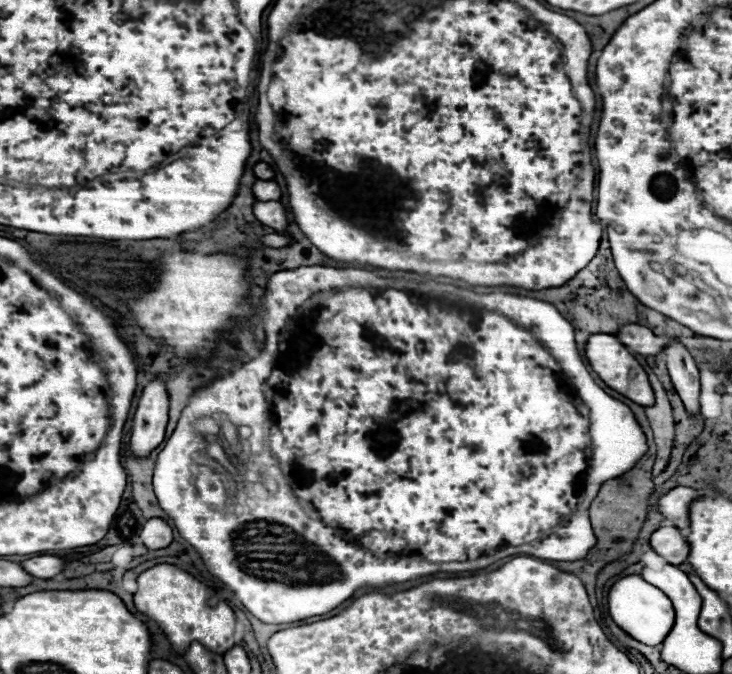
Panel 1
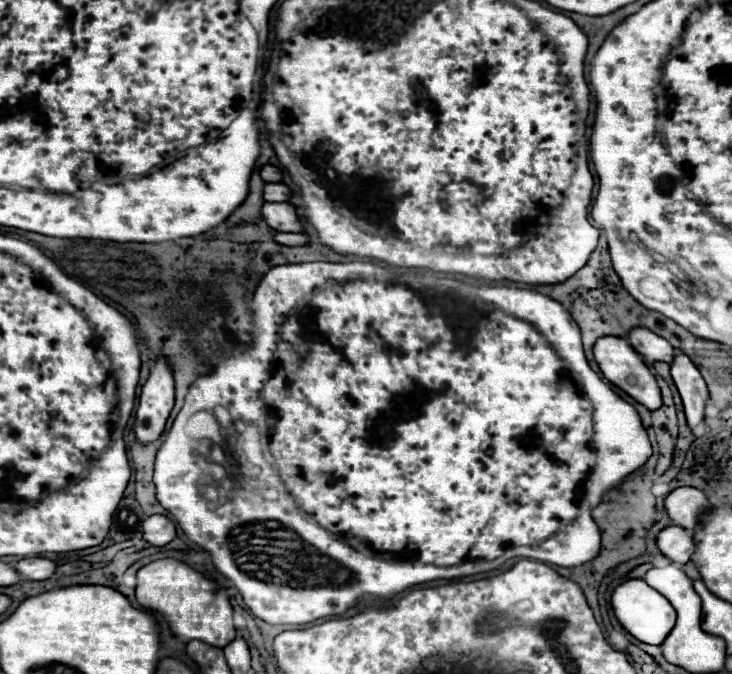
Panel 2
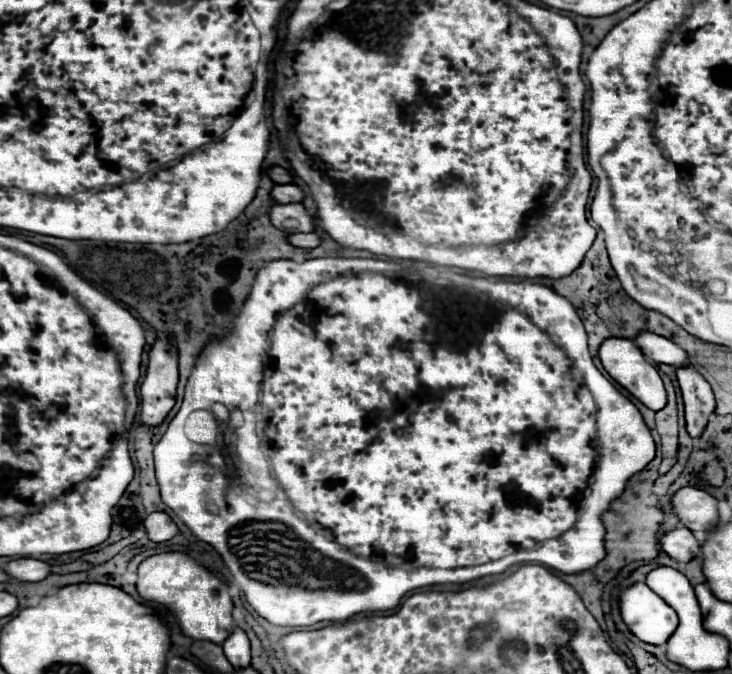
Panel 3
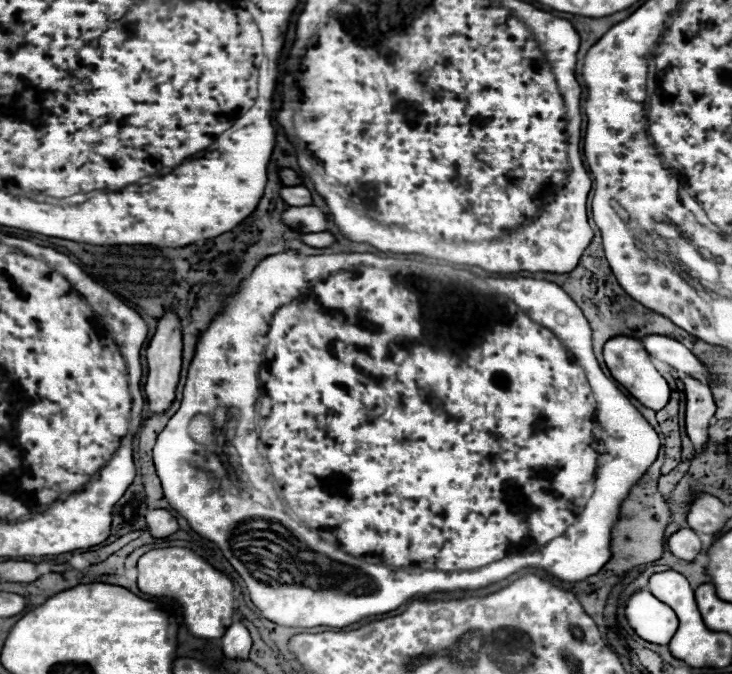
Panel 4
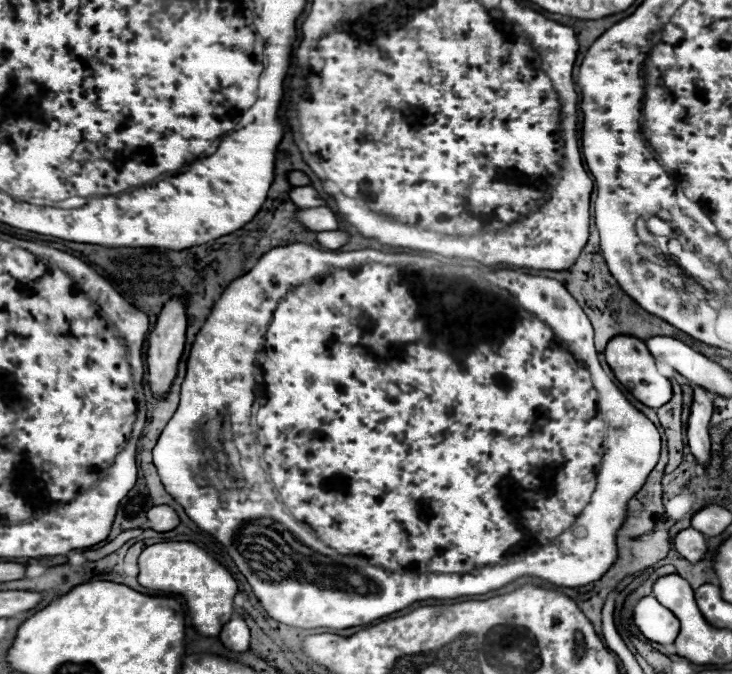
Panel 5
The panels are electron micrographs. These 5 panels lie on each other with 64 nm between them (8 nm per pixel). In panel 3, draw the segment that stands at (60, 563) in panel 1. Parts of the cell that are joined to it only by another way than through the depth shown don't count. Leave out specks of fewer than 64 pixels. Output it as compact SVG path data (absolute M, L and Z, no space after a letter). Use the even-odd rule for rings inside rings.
M32 558L12 560L12 562L4 564L2 570L20 582L40 582L50 574L50 566L46 562L32 560Z

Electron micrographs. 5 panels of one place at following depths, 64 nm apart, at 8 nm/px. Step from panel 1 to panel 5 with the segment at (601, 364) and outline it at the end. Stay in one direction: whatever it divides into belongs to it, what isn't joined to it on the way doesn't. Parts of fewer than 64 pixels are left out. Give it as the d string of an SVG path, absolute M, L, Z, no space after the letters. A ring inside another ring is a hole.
M614 336L614 340L608 342L606 346L606 362L608 366L612 368L614 376L624 384L628 386L628 390L632 392L632 396L636 400L640 400L644 406L650 406L650 408L660 408L662 404L666 404L670 400L670 392L672 392L672 386L670 386L670 380L666 376L662 376L658 372L658 366L652 358L652 354L648 352L644 340L638 340L634 336Z

